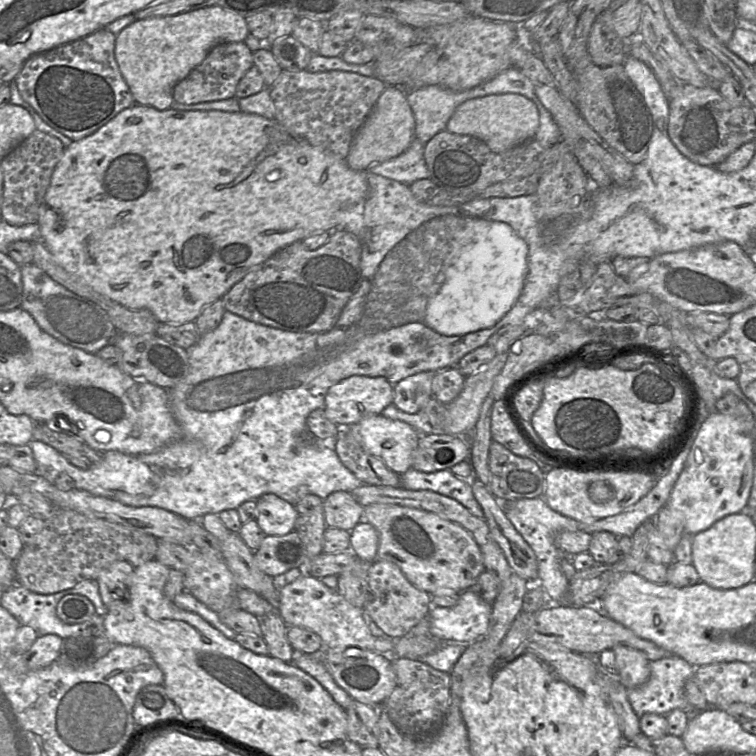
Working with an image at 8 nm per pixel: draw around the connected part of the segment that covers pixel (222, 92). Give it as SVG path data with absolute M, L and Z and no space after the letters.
M245 41L219 43L210 50L201 64L174 86L174 101L181 104L197 104L232 98L238 83L252 66L253 52Z

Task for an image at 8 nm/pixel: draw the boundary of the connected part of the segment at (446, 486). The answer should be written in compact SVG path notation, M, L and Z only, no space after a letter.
M410 468L400 475L400 486L409 490L430 490L450 497L466 507L472 515L483 519L483 511L473 495L471 481L459 478L450 469L427 473Z

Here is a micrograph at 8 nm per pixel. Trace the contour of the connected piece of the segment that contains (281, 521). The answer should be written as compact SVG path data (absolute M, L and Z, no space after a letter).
M271 493L256 500L255 521L266 535L285 535L294 531L295 522L300 514L294 504Z

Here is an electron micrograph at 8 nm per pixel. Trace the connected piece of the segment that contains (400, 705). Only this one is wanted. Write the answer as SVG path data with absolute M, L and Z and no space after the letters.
M394 658L396 685L385 701L385 711L405 736L425 738L436 733L443 723L451 702L451 674L432 668L421 660Z

